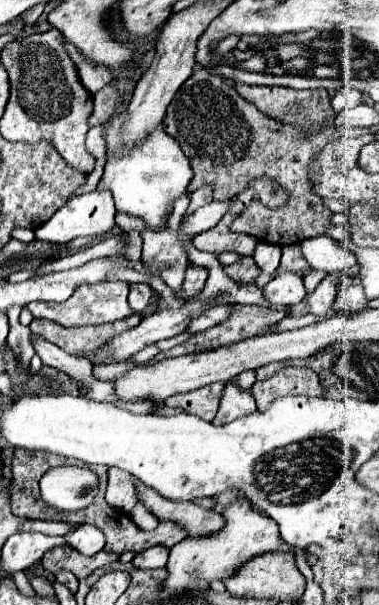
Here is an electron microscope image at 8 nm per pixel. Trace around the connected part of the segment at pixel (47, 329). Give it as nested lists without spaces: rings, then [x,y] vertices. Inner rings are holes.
[[[132,314],[120,322],[100,324],[100,326],[80,326],[80,328],[64,328],[52,320],[34,318],[30,324],[32,334],[40,334],[48,342],[60,346],[64,352],[72,356],[86,356],[104,344],[104,340],[112,338],[112,334],[120,334],[138,324],[138,314]]]

